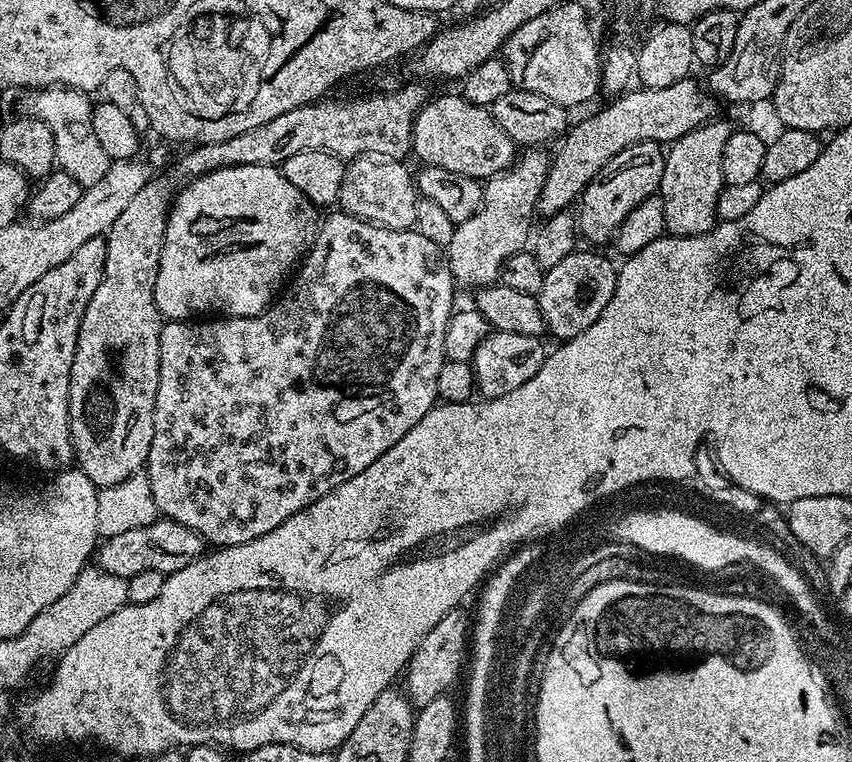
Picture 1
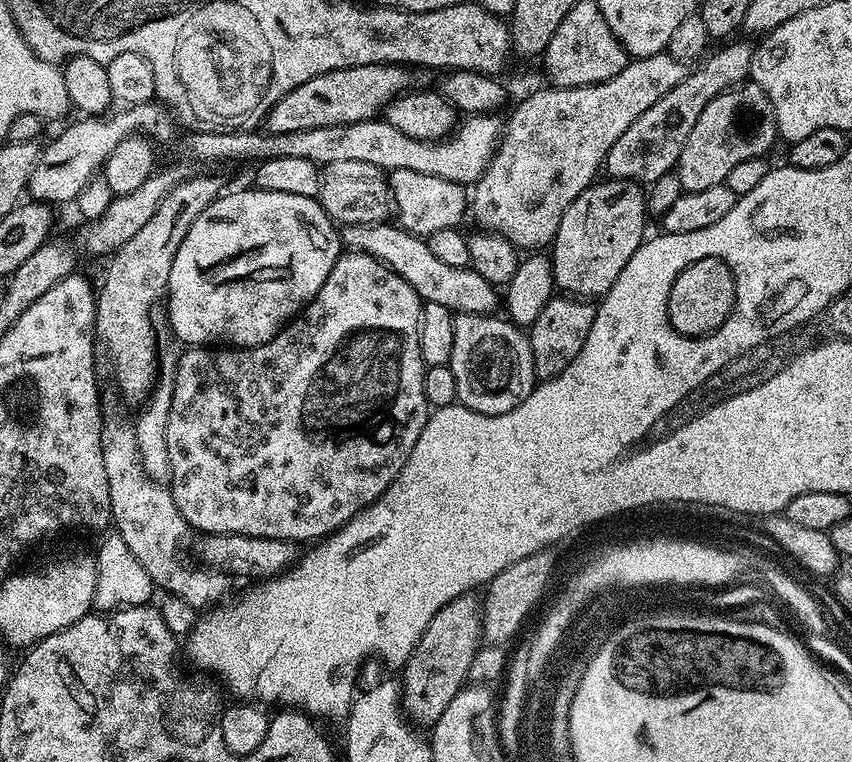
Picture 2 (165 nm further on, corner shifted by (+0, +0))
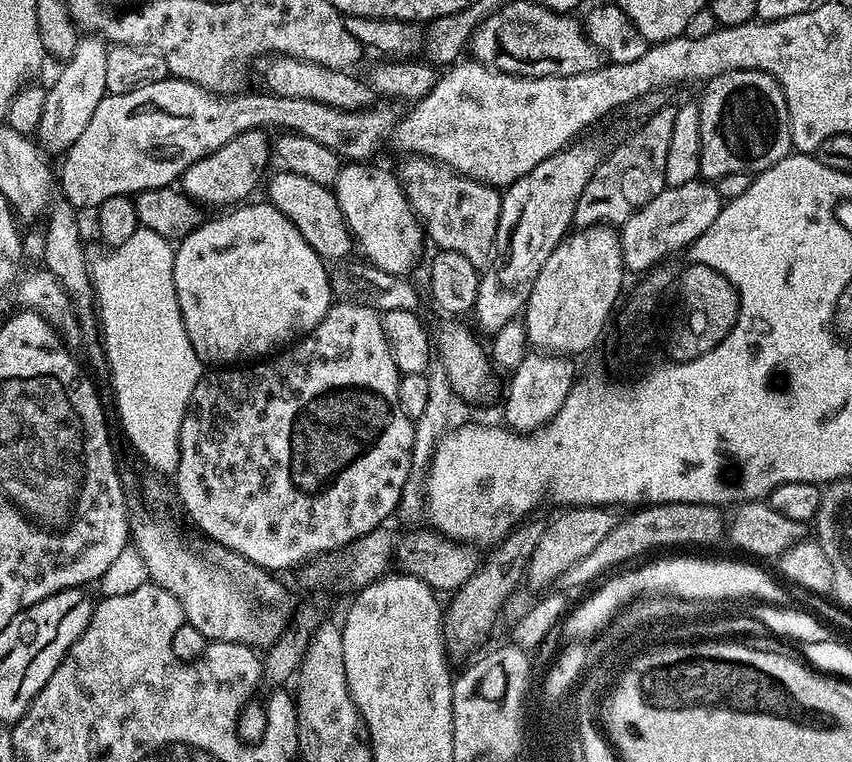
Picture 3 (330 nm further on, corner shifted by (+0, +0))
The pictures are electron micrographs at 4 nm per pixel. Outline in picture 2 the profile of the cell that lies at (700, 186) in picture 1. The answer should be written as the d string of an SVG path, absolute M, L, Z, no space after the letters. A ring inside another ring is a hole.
M751 82L737 84L706 102L702 114L698 114L698 122L694 122L694 130L690 130L686 138L686 146L682 146L674 171L683 191L707 190L709 186L725 183L738 162L767 157L777 142L774 106L770 98L766 98L766 90Z

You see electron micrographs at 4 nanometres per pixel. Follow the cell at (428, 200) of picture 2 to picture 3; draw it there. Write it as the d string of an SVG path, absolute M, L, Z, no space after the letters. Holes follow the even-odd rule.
M348 162L336 175L336 201L352 232L352 239L364 251L363 259L378 270L407 277L426 245L426 233L408 205L404 185L395 171L371 168L368 162Z

